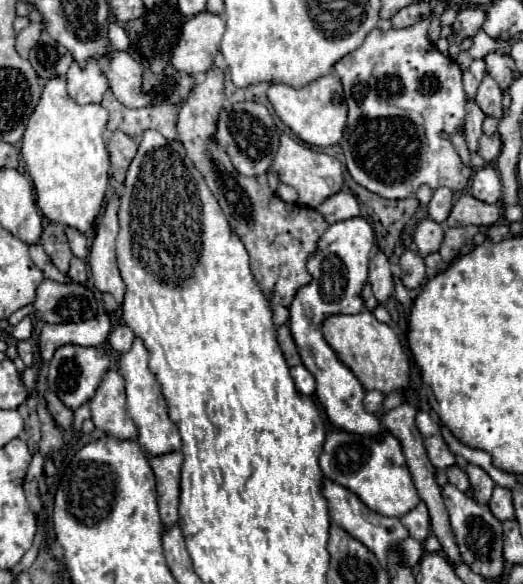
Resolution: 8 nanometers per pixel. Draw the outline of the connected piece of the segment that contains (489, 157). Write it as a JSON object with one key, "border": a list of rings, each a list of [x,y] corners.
{"border":[[[480,137],[480,155],[486,161],[494,161],[498,157],[500,151],[500,139],[492,139],[492,137]]]}

